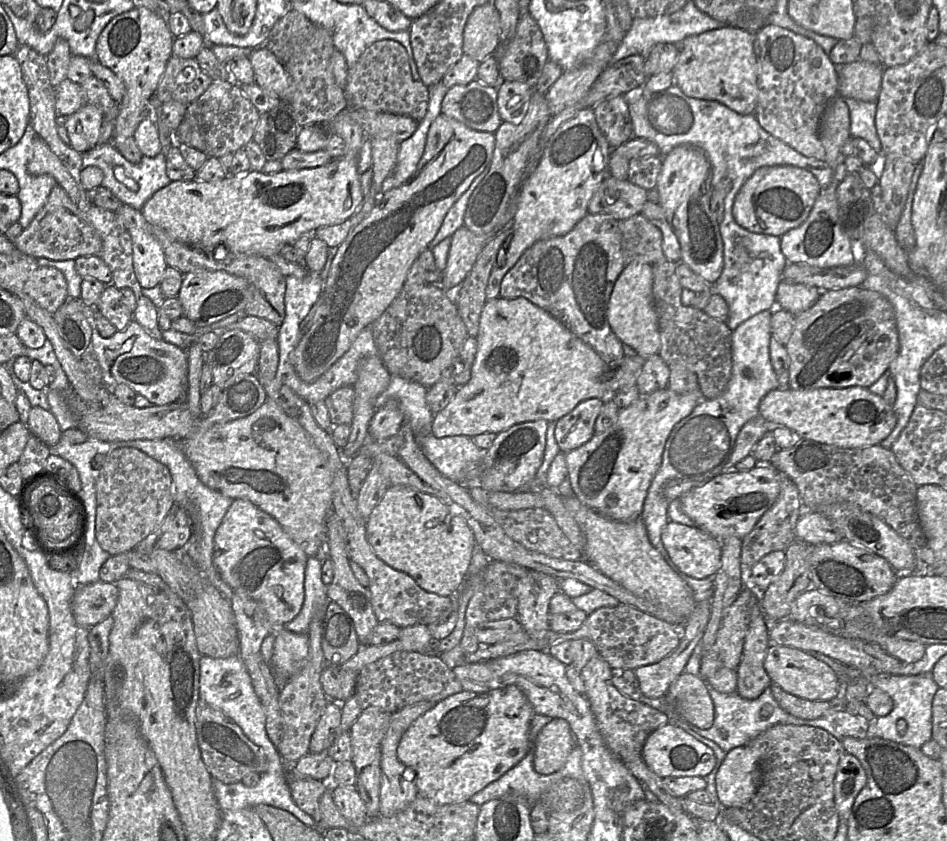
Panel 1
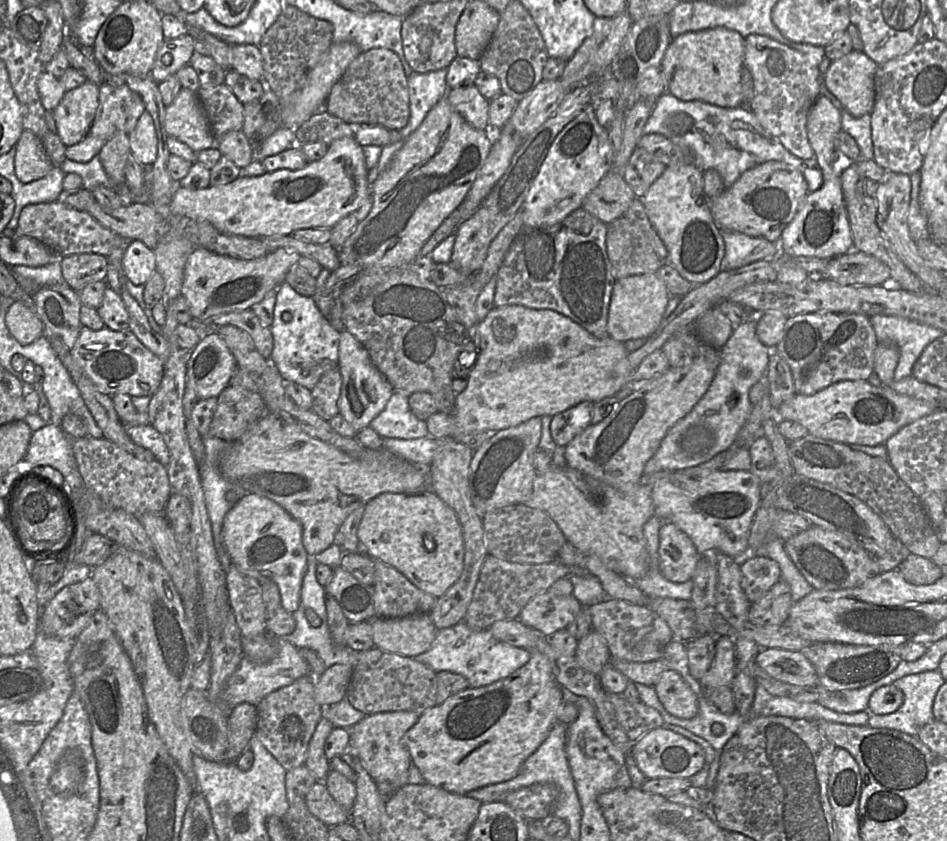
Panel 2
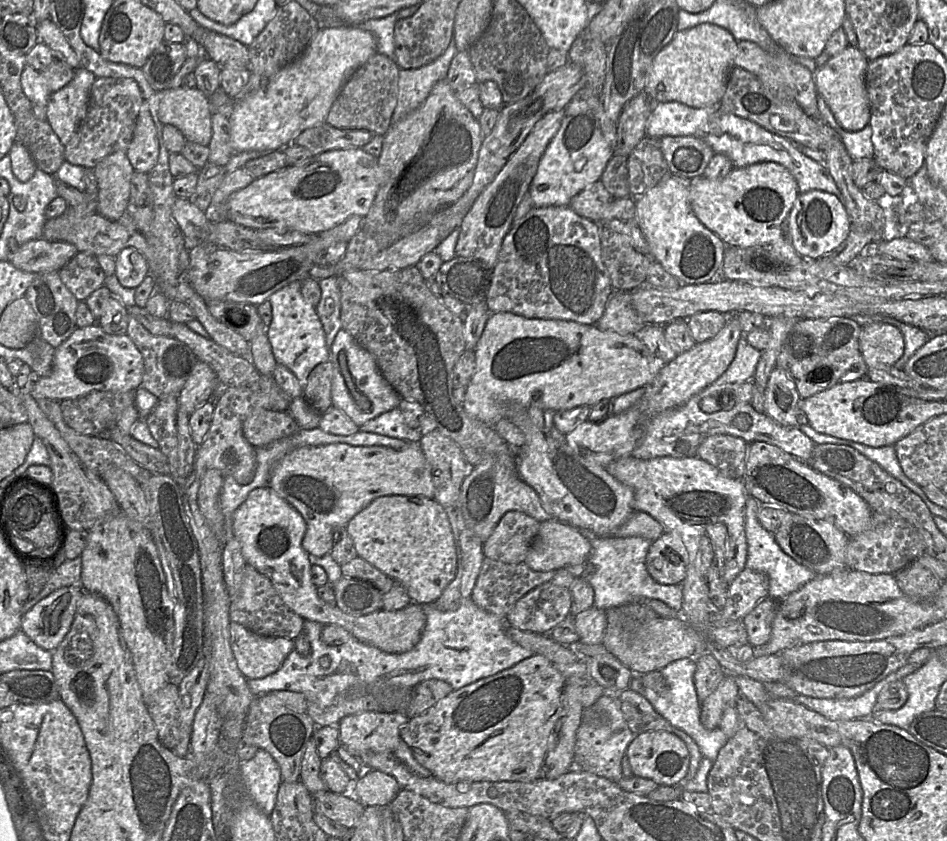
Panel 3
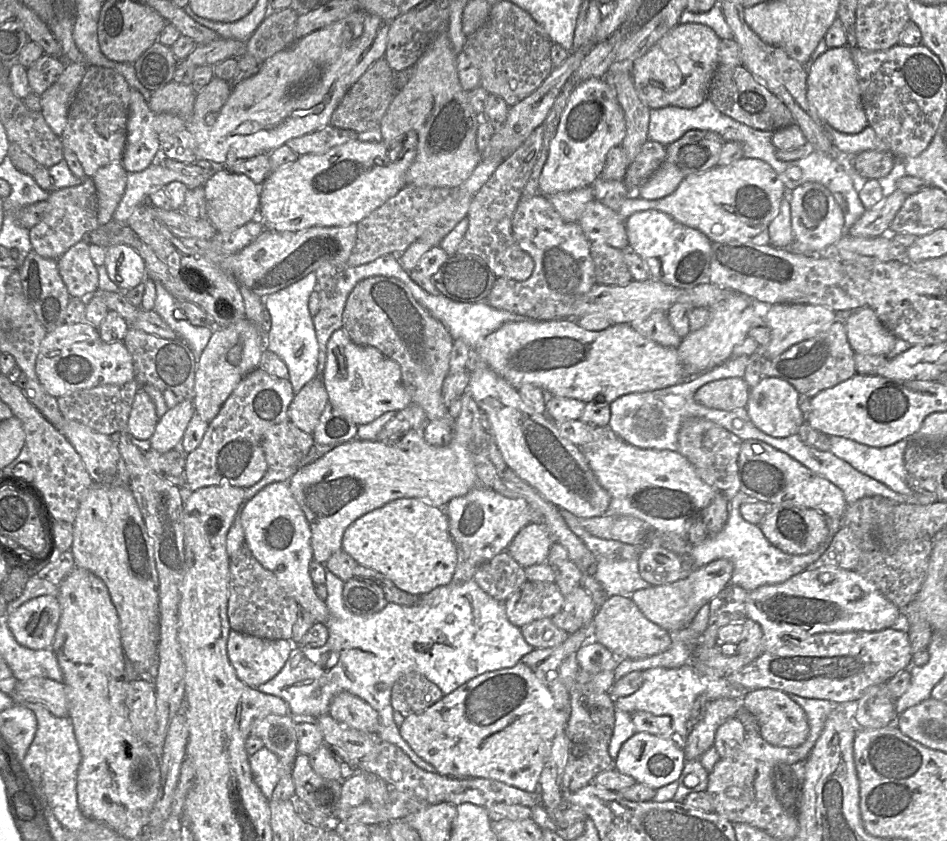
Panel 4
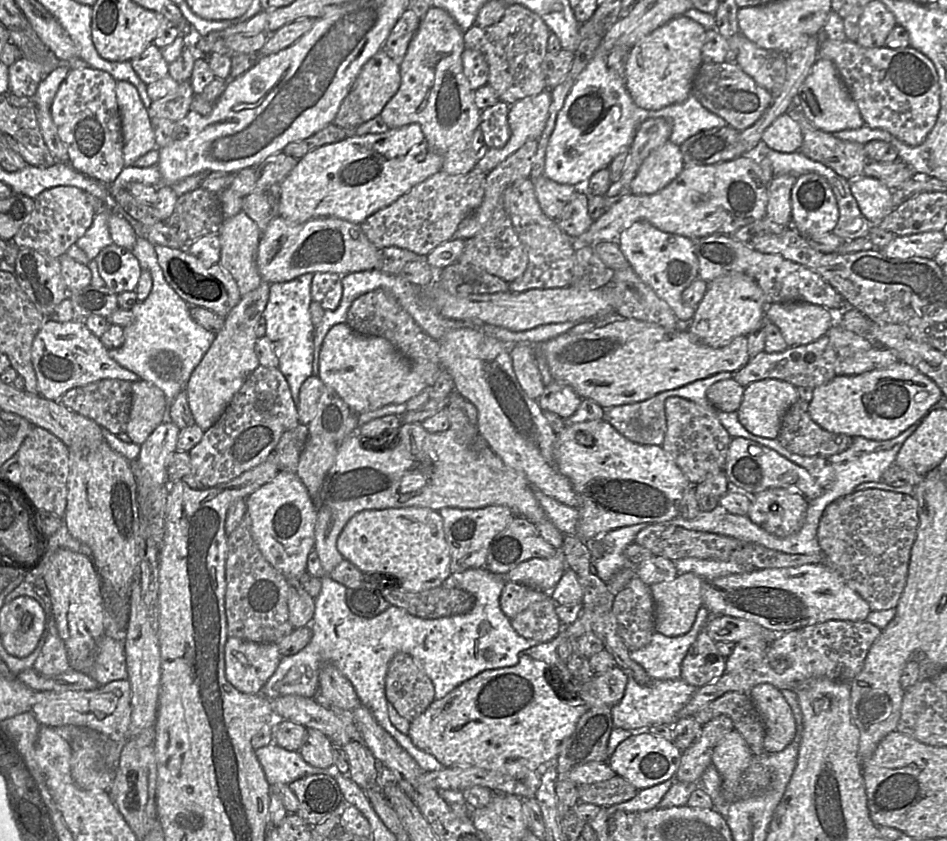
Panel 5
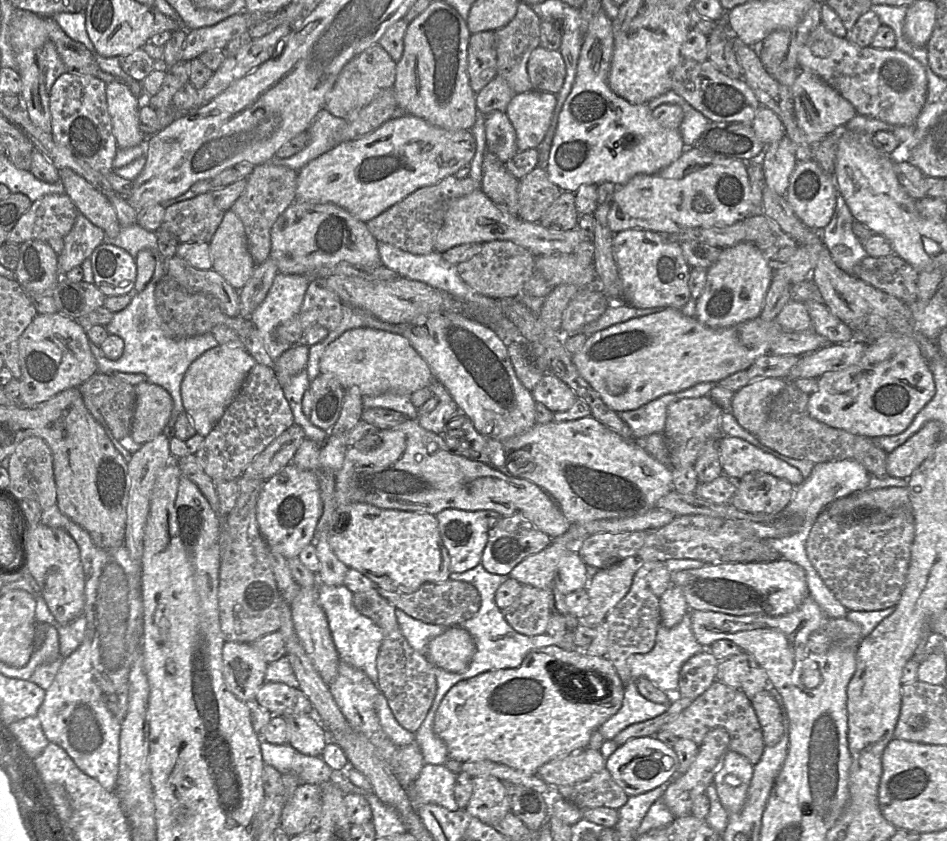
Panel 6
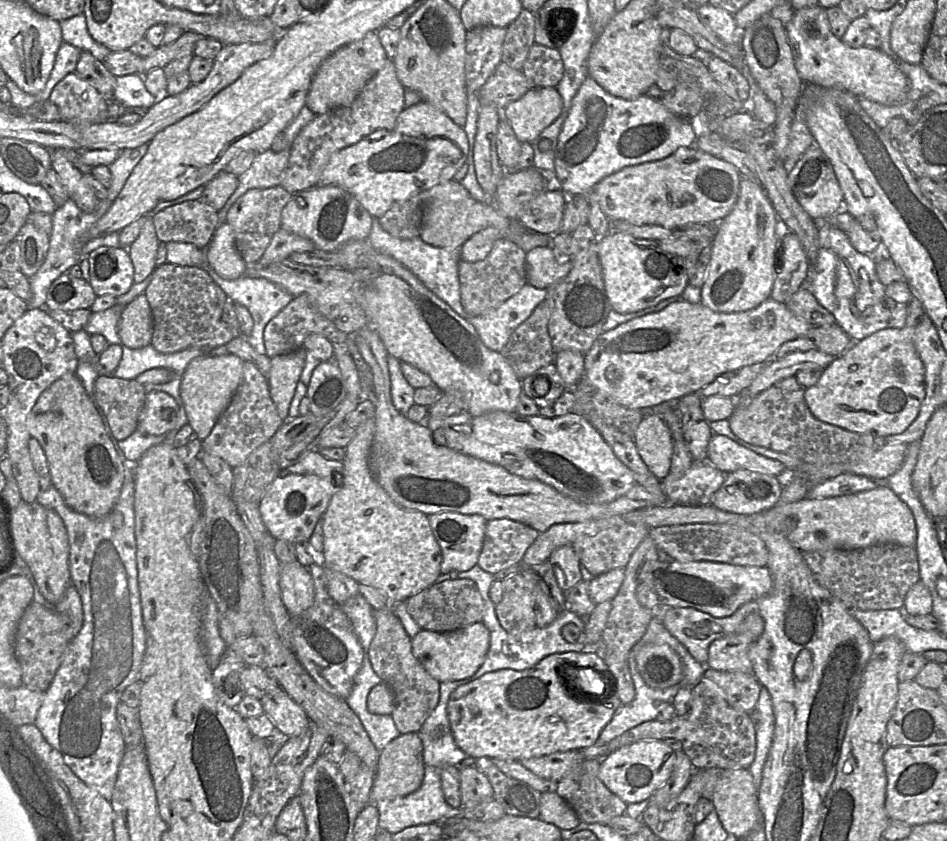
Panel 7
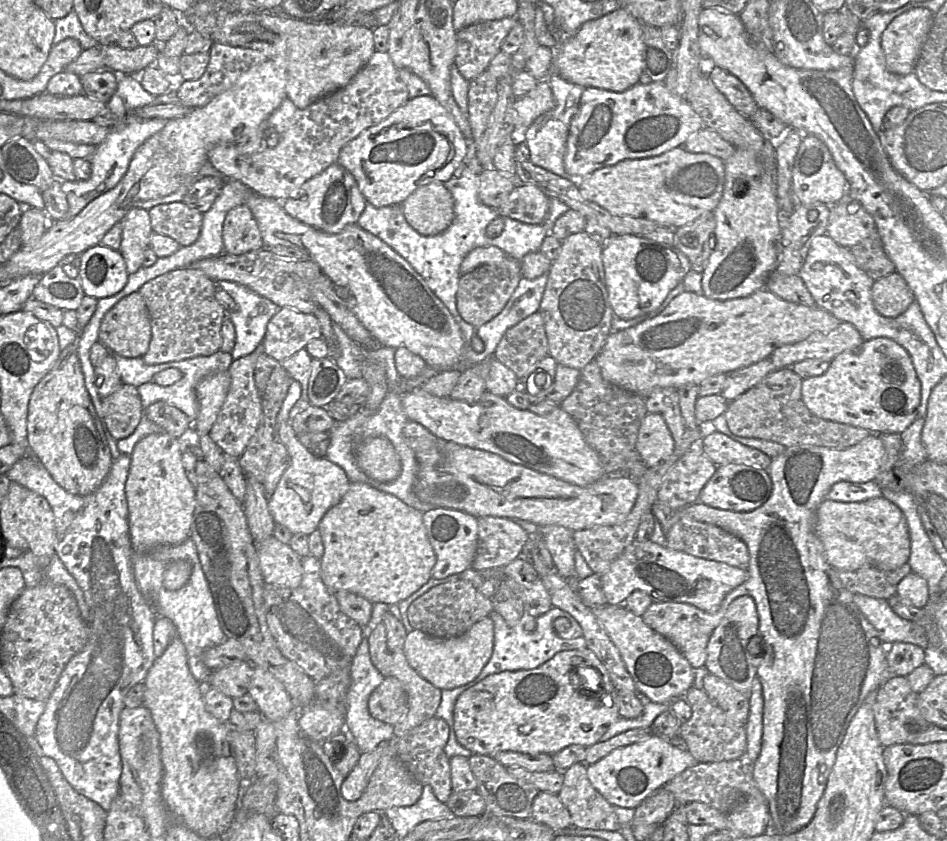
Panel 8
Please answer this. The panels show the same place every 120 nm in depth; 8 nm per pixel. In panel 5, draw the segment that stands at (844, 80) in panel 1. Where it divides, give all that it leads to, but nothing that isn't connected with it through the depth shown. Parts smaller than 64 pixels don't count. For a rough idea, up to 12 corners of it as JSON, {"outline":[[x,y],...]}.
{"outline":[[818,58],[796,101],[833,134],[864,125],[830,60]]}

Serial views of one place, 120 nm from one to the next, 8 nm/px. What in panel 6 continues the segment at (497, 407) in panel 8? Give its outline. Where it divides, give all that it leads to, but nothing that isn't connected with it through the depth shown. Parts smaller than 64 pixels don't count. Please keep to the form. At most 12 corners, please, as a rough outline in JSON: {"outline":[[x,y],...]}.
{"outline":[[458,411],[454,454],[527,479],[571,525],[643,514],[670,465],[591,416],[498,441]]}

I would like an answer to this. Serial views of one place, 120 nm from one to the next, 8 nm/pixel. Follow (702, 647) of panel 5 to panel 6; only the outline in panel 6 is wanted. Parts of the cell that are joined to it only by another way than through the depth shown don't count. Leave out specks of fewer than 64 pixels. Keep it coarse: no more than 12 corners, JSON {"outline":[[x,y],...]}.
{"outline":[[709,649],[681,667],[669,701],[696,699],[716,681],[719,661]]}

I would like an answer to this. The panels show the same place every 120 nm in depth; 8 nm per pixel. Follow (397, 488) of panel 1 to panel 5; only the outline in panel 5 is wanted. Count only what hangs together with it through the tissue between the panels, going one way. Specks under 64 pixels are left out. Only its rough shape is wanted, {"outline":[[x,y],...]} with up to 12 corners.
{"outline":[[363,510],[336,545],[408,592],[452,574],[442,517]]}

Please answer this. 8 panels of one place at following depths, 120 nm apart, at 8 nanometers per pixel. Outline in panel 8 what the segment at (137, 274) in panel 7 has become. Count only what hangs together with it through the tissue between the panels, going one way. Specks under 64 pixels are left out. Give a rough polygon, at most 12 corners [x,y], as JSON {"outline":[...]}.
{"outline":[[149,212],[122,219],[120,252],[129,274],[142,268],[152,235]]}

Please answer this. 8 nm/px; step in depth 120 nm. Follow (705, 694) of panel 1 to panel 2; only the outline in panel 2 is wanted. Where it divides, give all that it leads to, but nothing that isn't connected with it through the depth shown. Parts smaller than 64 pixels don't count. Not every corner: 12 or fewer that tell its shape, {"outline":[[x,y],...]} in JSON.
{"outline":[[663,672],[654,688],[670,714],[691,719],[697,696],[678,672]]}

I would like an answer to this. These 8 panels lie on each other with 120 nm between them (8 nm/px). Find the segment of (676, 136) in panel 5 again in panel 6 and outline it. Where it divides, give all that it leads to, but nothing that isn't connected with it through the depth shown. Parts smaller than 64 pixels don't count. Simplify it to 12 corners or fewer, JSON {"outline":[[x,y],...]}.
{"outline":[[673,90],[647,103],[651,111],[676,104],[685,149],[712,123]]}

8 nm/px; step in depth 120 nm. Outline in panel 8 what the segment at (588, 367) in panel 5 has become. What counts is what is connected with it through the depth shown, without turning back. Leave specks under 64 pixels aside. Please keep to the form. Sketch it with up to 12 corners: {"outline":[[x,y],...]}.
{"outline":[[764,288],[684,291],[612,331],[605,381],[699,386],[841,322]]}

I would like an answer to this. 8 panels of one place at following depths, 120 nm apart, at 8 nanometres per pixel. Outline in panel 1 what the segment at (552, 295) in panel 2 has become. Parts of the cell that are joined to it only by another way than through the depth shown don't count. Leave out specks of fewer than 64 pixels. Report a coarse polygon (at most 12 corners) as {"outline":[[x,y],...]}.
{"outline":[[587,213],[527,248],[500,286],[624,357],[609,303],[619,221]]}

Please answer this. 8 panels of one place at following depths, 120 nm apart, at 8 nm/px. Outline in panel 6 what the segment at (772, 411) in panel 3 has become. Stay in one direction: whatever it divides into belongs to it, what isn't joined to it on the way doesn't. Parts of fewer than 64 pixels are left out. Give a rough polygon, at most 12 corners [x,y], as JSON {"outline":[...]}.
{"outline":[[758,379],[735,392],[730,412],[757,435],[786,379]]}

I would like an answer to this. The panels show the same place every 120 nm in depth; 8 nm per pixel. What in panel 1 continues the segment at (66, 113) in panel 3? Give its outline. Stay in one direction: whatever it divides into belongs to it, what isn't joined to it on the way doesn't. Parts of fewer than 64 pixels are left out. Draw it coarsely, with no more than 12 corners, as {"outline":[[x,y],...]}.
{"outline":[[89,103],[67,116],[70,146],[98,145],[102,111]]}

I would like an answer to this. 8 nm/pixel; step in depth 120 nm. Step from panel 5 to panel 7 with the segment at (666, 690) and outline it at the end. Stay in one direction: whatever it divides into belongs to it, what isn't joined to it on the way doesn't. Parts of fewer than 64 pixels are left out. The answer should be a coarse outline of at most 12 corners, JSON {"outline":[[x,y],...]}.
{"outline":[[649,689],[634,700],[621,704],[601,732],[598,743],[608,743],[627,730],[644,722],[656,720],[661,703]]}

